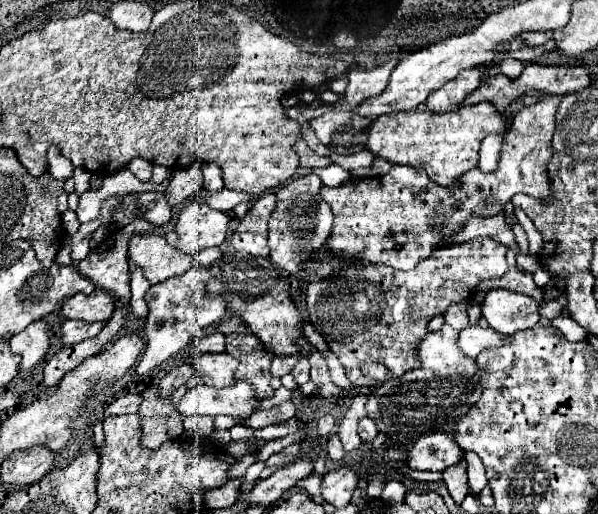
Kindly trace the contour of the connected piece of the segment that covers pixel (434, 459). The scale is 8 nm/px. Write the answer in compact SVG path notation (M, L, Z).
M435 431L415 439L407 457L407 467L417 471L445 471L459 463L461 457L463 449L459 449L453 437L447 431Z

